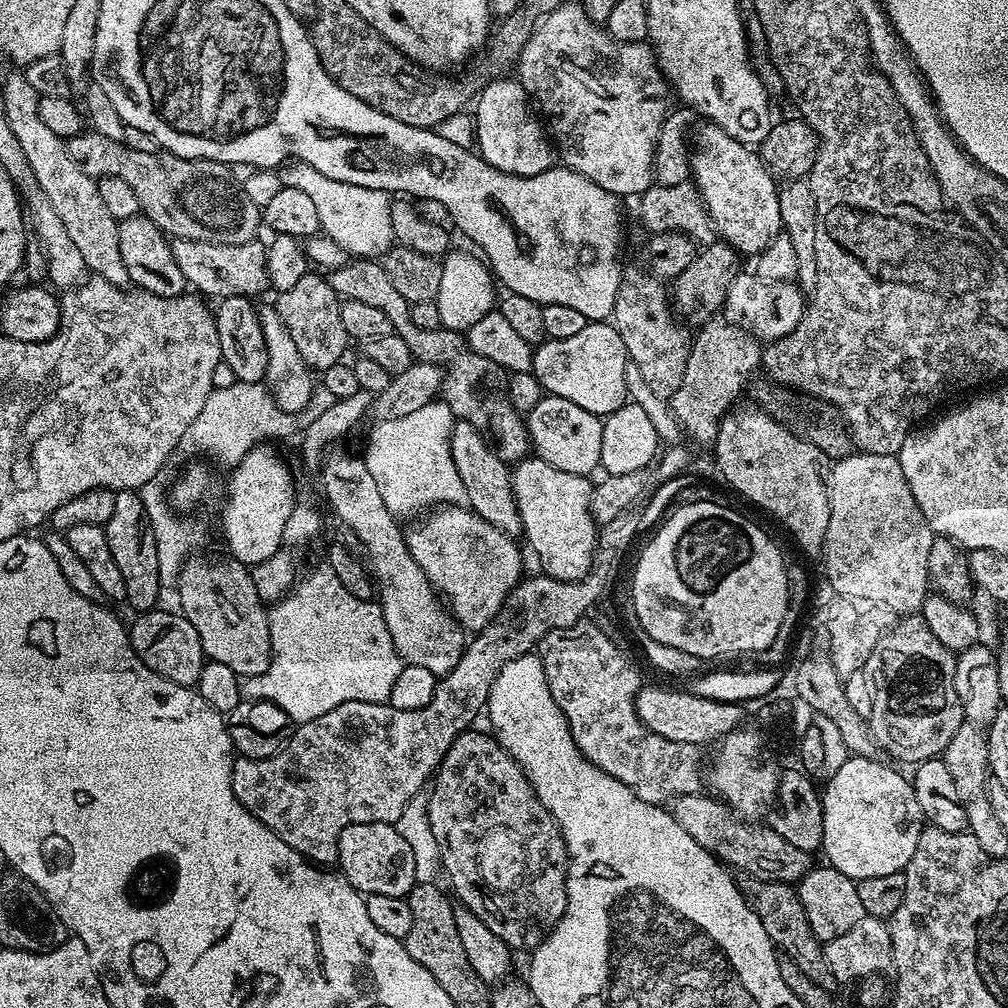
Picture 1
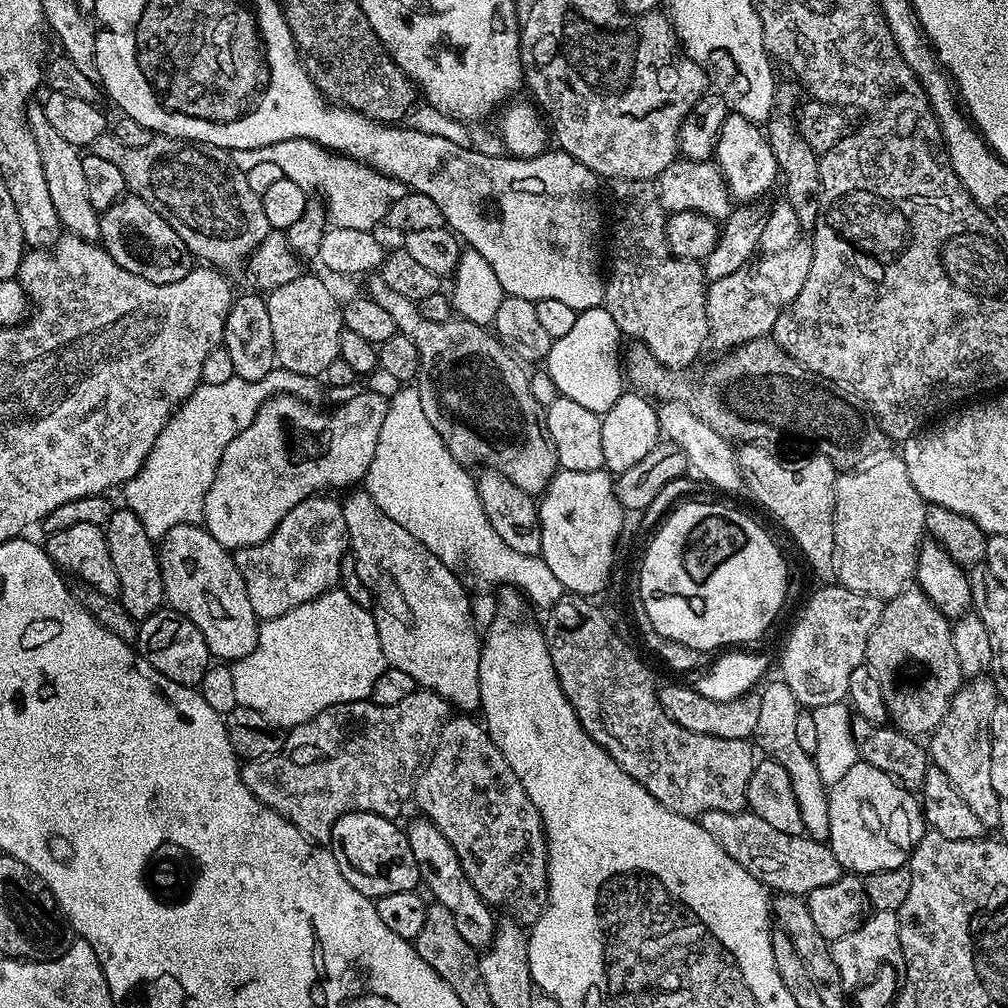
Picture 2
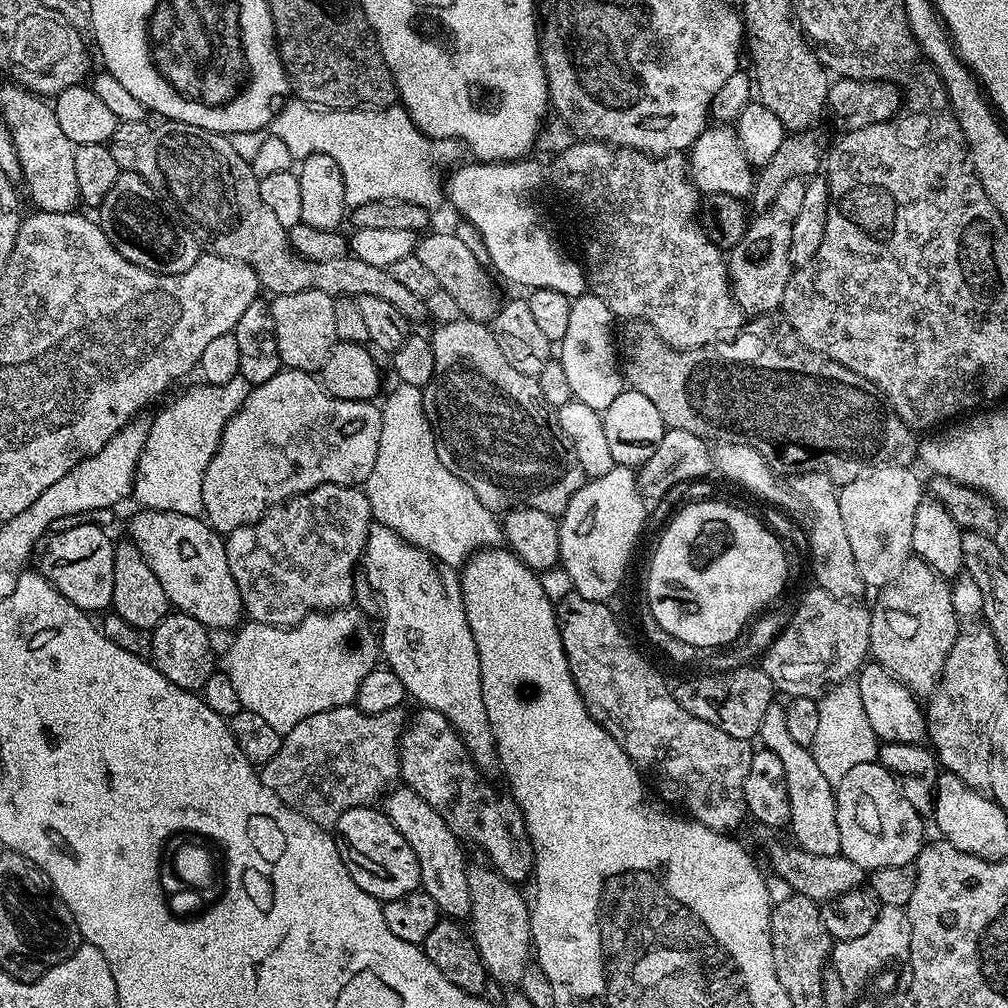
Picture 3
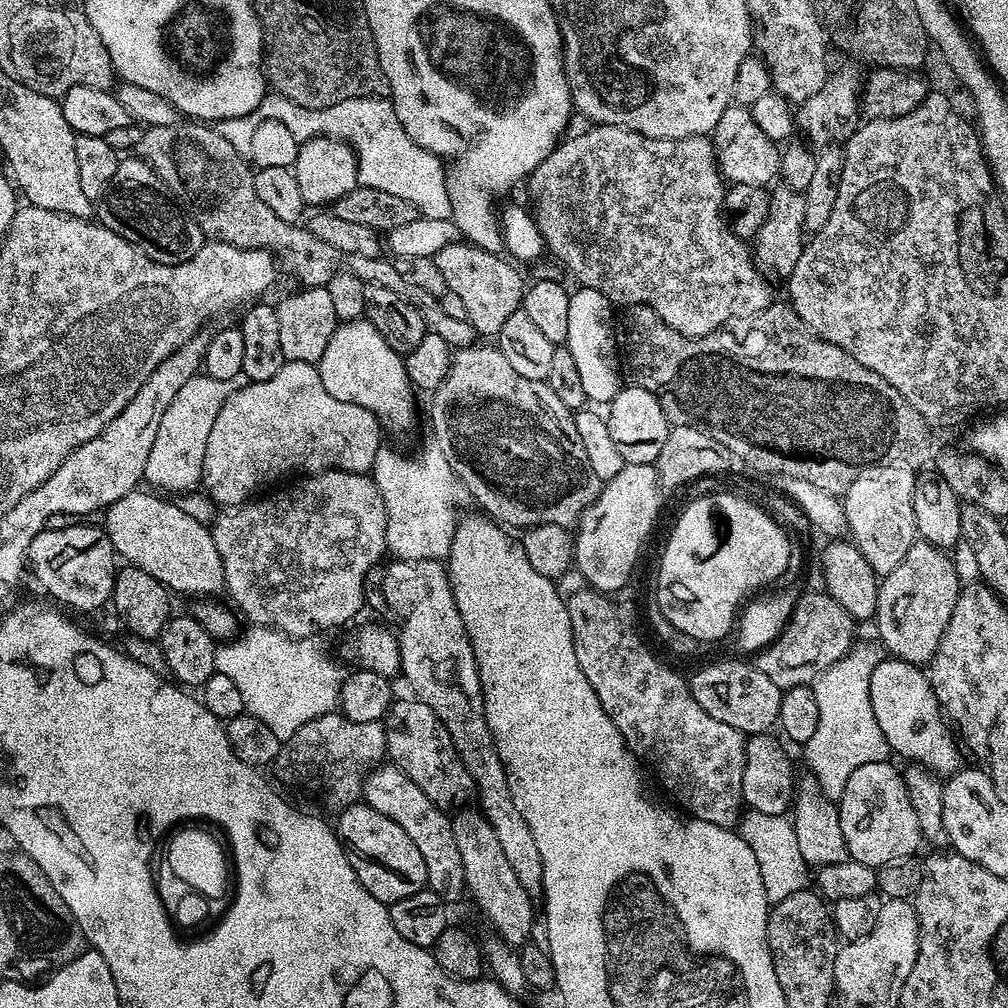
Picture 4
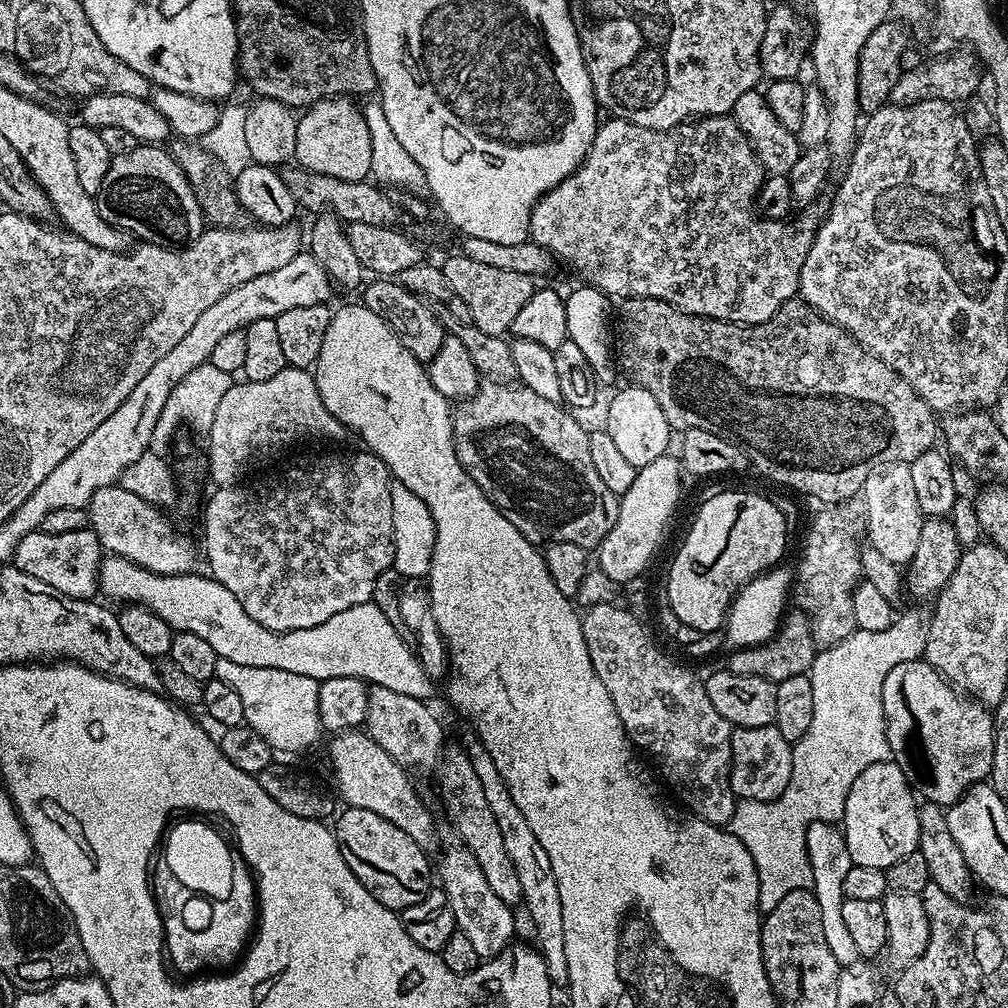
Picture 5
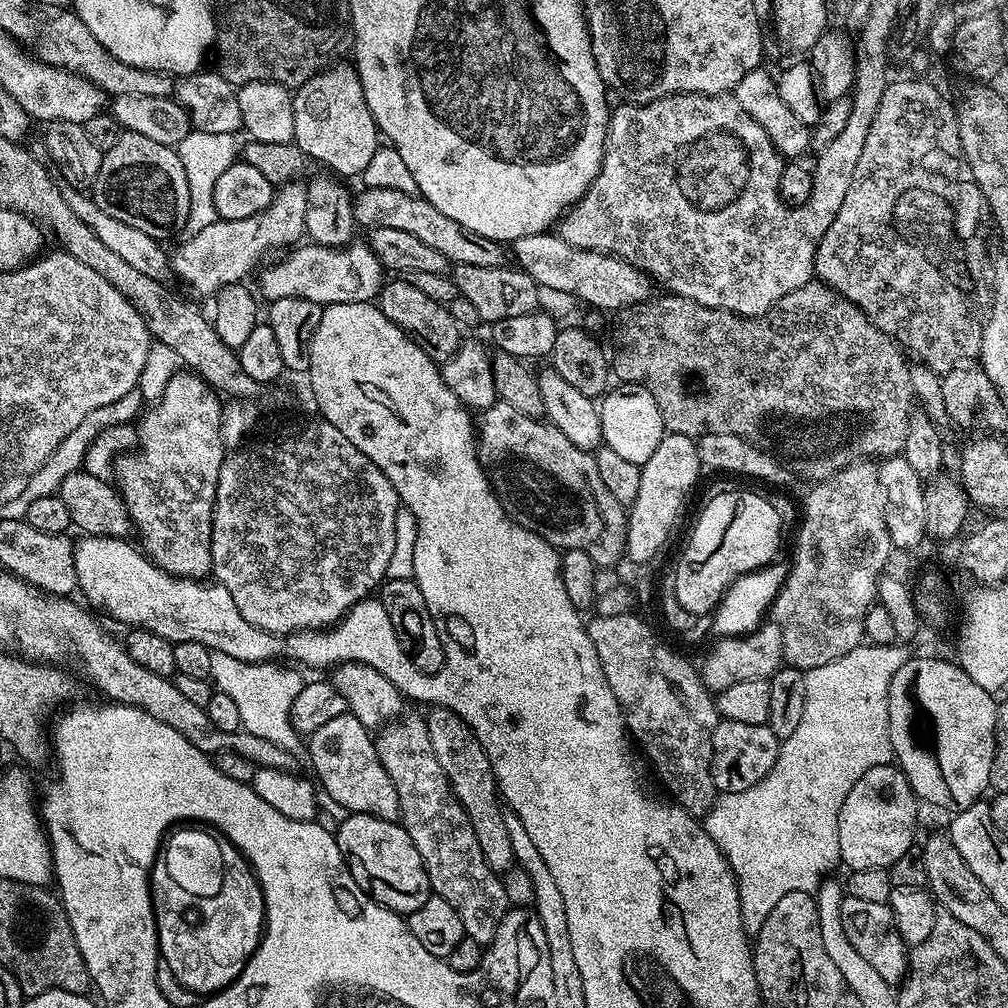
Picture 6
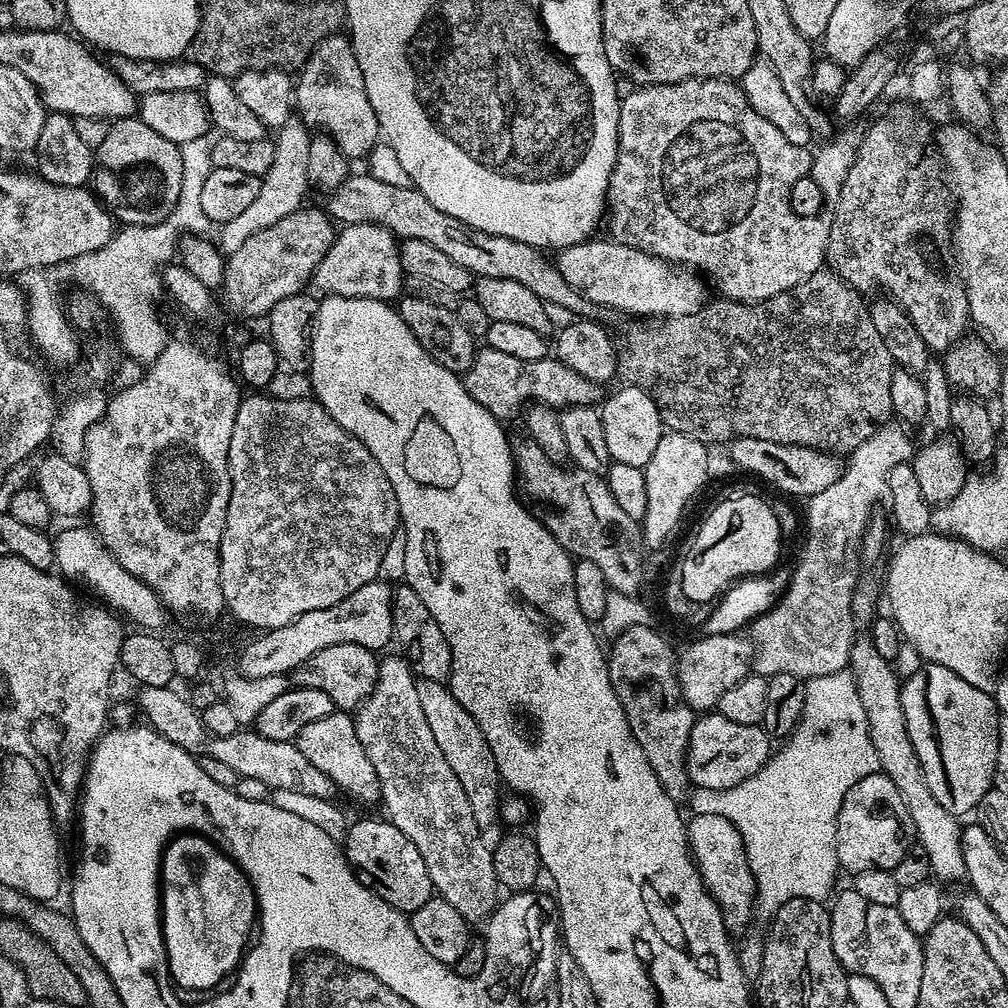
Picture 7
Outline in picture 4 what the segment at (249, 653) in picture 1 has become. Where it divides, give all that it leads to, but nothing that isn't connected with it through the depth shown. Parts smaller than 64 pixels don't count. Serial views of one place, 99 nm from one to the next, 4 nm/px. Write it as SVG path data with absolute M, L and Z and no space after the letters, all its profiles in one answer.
M143 490L131 492L118 498L118 502L111 504L103 513L102 527L108 533L117 557L124 559L125 556L128 559L125 561L131 567L146 570L146 574L158 578L158 582L162 582L169 593L181 592L184 596L200 596L196 598L212 598L215 597L212 596L215 592L223 593L225 586L222 558L218 554L218 546L214 546L211 527L194 521L185 511L179 510L178 504L171 499L163 500L163 495L154 495L158 496L151 496Z

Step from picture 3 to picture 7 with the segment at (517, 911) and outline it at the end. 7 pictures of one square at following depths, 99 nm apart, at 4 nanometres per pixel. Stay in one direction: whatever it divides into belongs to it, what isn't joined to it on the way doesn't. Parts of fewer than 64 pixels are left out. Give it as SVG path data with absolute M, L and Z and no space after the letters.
M417 679L419 705L426 714L426 723L430 726L438 747L442 750L446 763L454 770L455 777L462 784L470 806L473 807L474 819L480 835L489 845L495 846L502 835L502 821L498 799L501 797L502 781L500 771L496 768L496 759L474 718L462 710L462 706L454 698L452 691L443 683Z

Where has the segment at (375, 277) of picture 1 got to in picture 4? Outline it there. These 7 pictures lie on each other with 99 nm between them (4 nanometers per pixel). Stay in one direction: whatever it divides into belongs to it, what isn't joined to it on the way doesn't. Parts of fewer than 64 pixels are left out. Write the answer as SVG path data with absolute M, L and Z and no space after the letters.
M477 342L471 344L469 348L455 349L446 378L436 387L435 392L431 393L432 432L436 435L435 447L446 458L448 465L452 467L452 473L455 474L457 481L462 485L463 491L467 495L469 492L485 508L481 509L491 519L507 526L509 529L527 530L533 528L535 524L557 524L563 528L571 529L579 521L580 515L584 513L589 504L595 502L602 487L602 481L594 474L594 470L590 470L590 458L586 458L586 446L582 446L582 438L578 434L573 409L568 409L571 407L565 400L558 398L558 394L554 394L554 390L550 390L547 382L522 378L522 375L518 374L513 366L510 366L499 348L488 344L491 343Z

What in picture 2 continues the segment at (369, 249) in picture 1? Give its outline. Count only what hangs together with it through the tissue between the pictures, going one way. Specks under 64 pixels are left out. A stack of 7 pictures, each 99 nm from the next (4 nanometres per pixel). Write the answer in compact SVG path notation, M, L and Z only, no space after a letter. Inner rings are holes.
M313 139L274 142L268 146L268 152L260 152L260 156L264 156L264 162L274 162L274 166L282 169L285 180L296 182L306 190L322 190L327 215L340 228L371 231L374 223L387 217L390 204L406 191L400 180L383 175L360 161L331 153ZM272 152L276 152L276 156L272 156Z

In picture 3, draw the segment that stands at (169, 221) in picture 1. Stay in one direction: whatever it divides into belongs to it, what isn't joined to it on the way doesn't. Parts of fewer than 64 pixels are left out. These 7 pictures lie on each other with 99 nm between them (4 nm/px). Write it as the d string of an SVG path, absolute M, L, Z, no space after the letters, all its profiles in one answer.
M164 120L153 127L134 146L111 145L118 166L125 172L136 172L165 201L169 200L181 212L183 223L192 229L192 233L211 255L221 256L248 264L260 279L261 289L281 296L282 294L298 294L302 290L322 290L327 296L357 297L362 294L374 294L374 298L383 298L390 302L394 310L402 310L402 314L410 322L429 319L425 297L411 292L405 284L399 283L394 274L387 268L370 266L370 262L362 262L362 258L347 254L344 257L325 261L310 260L292 248L288 240L288 229L278 222L278 217L262 203L260 181L254 174L251 163L235 150L227 135L210 130L202 130L202 126L190 126L186 122Z

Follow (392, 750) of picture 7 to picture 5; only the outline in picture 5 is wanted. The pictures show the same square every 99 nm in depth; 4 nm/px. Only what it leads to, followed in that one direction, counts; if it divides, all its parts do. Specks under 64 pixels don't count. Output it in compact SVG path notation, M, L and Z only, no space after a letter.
M457 844L448 849L436 864L436 878L454 912L456 927L466 934L482 960L492 959L511 945L515 932L511 905L505 904L494 890L468 848Z

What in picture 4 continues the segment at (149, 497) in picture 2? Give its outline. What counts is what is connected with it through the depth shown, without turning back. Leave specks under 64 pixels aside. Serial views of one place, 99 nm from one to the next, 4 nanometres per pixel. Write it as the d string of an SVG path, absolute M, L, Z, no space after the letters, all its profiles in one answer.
M244 373L234 376L231 382L216 380L205 374L191 376L159 420L157 437L146 462L145 481L158 487L155 489L168 490L173 494L193 491L201 483L204 452L218 412L231 392L244 387L247 382Z

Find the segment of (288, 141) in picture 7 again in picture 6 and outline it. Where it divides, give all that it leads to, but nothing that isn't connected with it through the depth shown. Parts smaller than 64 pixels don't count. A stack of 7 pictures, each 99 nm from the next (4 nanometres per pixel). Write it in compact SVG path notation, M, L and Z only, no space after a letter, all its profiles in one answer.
M289 181L275 189L272 204L266 210L245 220L217 219L193 236L170 256L170 268L177 272L190 287L202 295L211 297L224 284L239 284L244 275L275 248L287 249L301 241L305 235L306 187L299 181Z

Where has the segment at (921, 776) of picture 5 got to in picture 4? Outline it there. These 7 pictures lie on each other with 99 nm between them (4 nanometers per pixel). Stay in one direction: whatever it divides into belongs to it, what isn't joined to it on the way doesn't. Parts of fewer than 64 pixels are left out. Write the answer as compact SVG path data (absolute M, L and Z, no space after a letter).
M895 658L880 659L878 666L874 666L874 674L870 674L870 702L874 706L874 718L878 718L878 726L882 726L882 734L886 734L886 742L897 757L905 756L905 761L920 764L937 774L951 774L961 767L961 745L953 729L946 723L944 713L940 711L931 679L923 667Z

